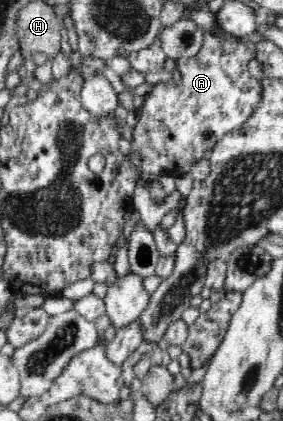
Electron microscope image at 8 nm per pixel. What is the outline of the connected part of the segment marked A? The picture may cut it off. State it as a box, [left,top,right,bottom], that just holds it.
[125,19,263,178]

